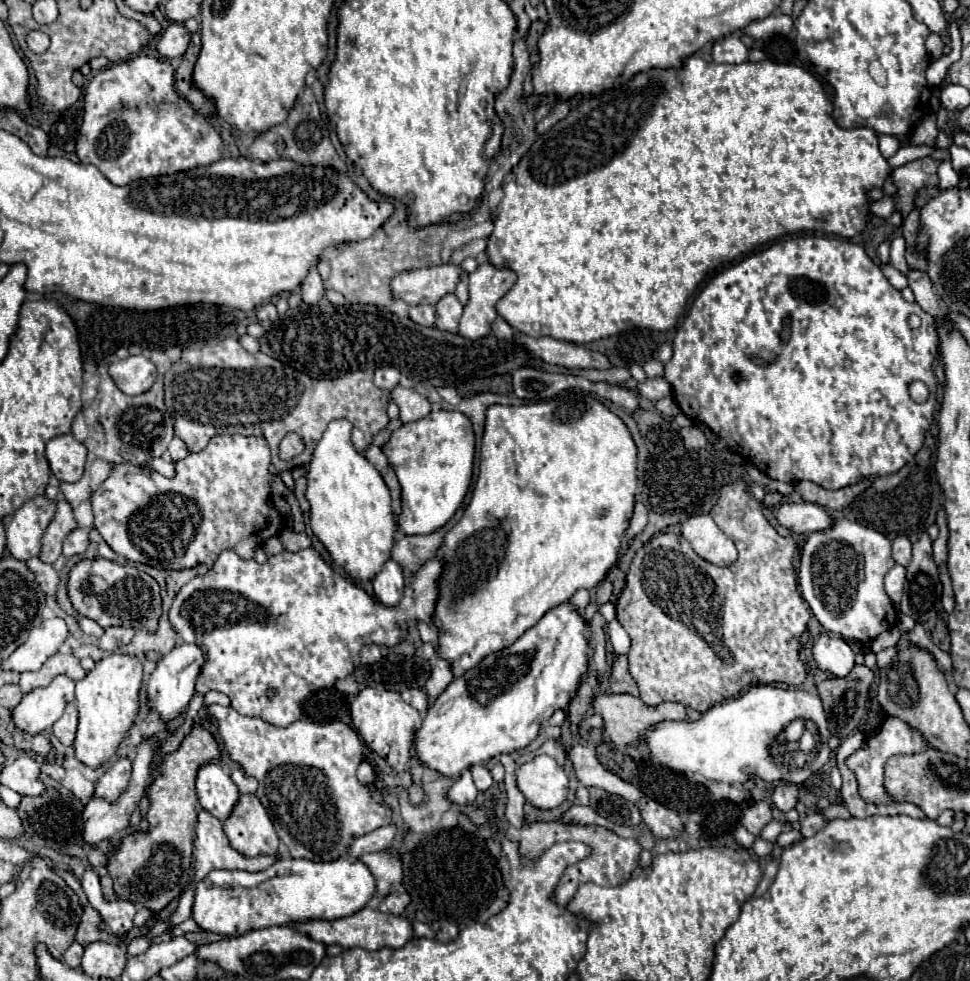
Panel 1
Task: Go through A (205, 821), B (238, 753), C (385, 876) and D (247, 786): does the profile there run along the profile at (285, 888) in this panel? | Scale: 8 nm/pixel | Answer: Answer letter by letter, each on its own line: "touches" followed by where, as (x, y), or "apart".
A: touches (235, 869)
B: touches (316, 860)
C: touches (371, 873)
D: apart

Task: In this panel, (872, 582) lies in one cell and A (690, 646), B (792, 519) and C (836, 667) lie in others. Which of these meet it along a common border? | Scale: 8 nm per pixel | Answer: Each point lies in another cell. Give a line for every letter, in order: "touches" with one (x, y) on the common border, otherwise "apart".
A: touches (803, 596)
B: touches (822, 529)
C: touches (840, 636)

